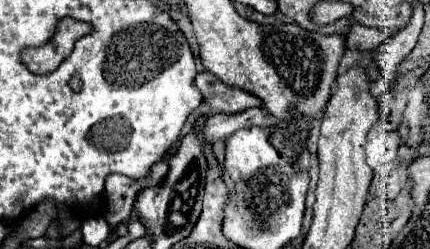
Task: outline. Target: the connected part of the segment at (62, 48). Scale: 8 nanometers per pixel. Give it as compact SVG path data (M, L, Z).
M64 18L58 22L54 36L44 46L22 50L22 62L32 74L40 74L40 76L50 74L70 56L76 40L90 32L92 32L92 24L74 18Z

